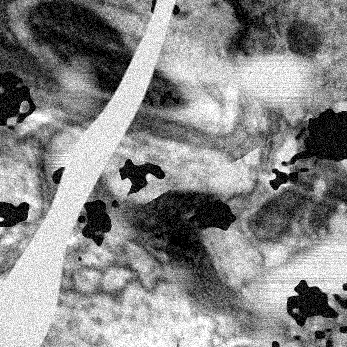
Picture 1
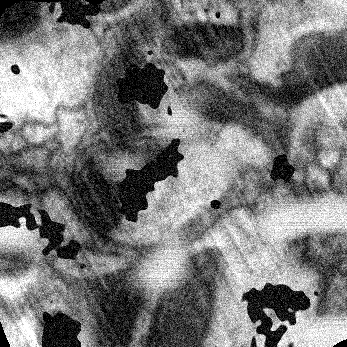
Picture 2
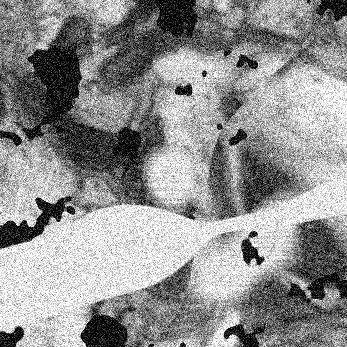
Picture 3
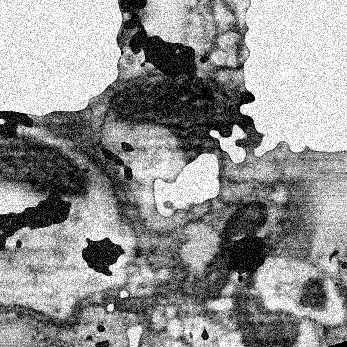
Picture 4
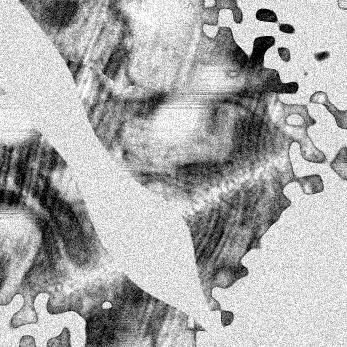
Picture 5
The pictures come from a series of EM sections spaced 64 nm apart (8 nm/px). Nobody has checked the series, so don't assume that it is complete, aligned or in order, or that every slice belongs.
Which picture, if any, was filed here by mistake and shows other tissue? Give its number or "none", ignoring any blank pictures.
none

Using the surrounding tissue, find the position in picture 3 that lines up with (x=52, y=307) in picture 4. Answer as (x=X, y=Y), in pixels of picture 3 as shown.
(x=307, y=68)

